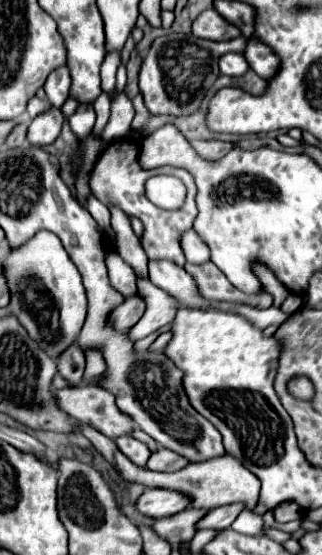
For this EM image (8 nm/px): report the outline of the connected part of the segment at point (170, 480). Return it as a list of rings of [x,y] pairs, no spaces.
[[[78,419],[74,421],[74,425],[80,429],[80,433],[84,433],[94,443],[94,447],[98,447],[98,451],[102,451],[106,461],[110,461],[120,471],[120,475],[132,483],[142,483],[146,487],[170,487],[174,491],[188,495],[192,499],[192,507],[198,507],[198,509],[202,509],[202,507],[214,509],[214,507],[222,507],[222,505],[230,505],[230,503],[238,503],[238,501],[246,503],[246,507],[252,509],[258,503],[258,493],[260,493],[258,477],[254,477],[246,467],[242,467],[242,463],[238,463],[238,459],[230,457],[228,453],[218,459],[190,463],[188,467],[184,467],[176,473],[156,473],[156,471],[150,471],[150,469],[130,463],[130,459],[126,459],[126,455],[122,455],[122,451],[118,451],[118,447],[114,447],[114,441],[110,437],[106,437],[104,433],[100,433],[98,429],[94,429],[92,425],[82,423]]]

